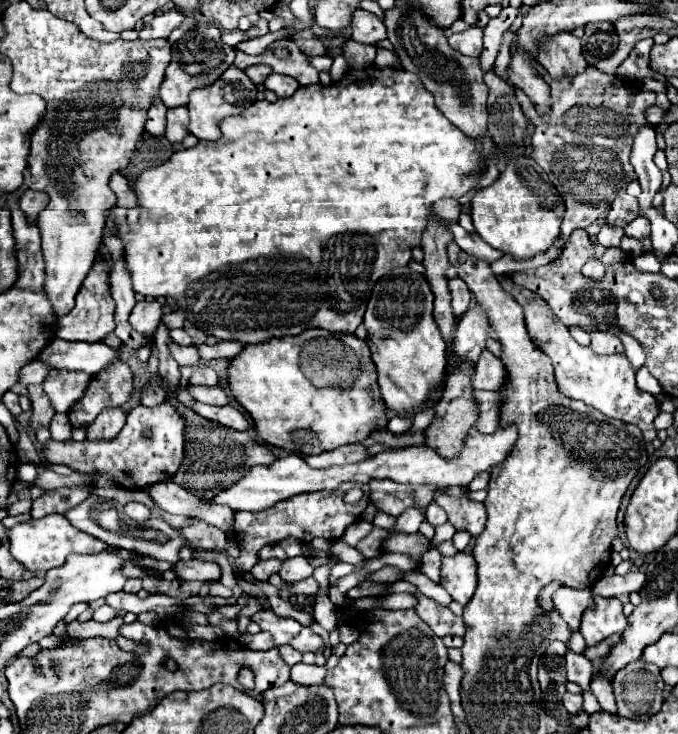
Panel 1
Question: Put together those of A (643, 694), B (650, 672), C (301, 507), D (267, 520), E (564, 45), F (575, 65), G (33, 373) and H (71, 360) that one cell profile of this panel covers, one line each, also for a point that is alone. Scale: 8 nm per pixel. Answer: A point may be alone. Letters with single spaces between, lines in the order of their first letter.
A B
C D
E F
G
H

